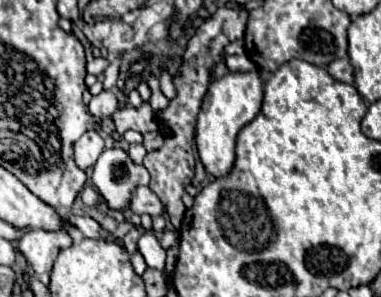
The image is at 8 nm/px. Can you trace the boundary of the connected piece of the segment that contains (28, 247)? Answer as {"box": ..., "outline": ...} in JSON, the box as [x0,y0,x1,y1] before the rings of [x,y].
{"box":[18,230,72,274],"outline":[[[30,230],[18,240],[18,252],[26,258],[34,274],[46,274],[52,270],[52,264],[64,244],[66,248],[72,244],[72,238],[64,230]]]}

